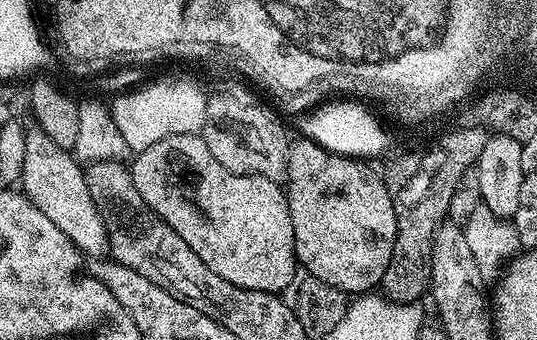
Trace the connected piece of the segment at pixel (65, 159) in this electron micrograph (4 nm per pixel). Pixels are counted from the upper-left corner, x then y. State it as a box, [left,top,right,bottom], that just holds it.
[21,130,108,258]

